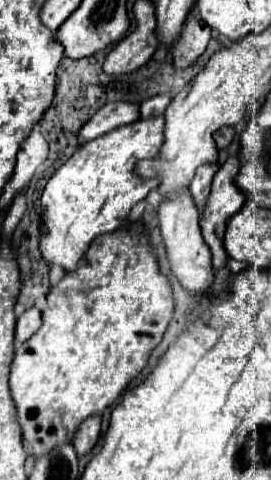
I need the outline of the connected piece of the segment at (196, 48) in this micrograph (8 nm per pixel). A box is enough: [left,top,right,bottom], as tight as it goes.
[171,16,211,68]

